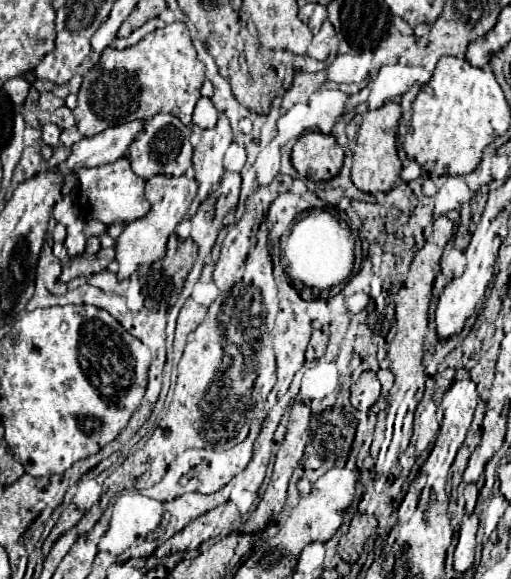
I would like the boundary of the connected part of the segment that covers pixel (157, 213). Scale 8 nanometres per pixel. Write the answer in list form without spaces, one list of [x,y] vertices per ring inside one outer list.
[[[152,175],[150,179],[146,179],[146,199],[150,203],[150,211],[144,217],[128,223],[122,235],[116,239],[116,261],[120,265],[118,279],[128,279],[140,267],[140,263],[146,265],[164,257],[166,241],[174,233],[176,225],[188,213],[188,207],[194,201],[196,191],[198,191],[198,183],[190,175],[180,175],[180,177]]]

